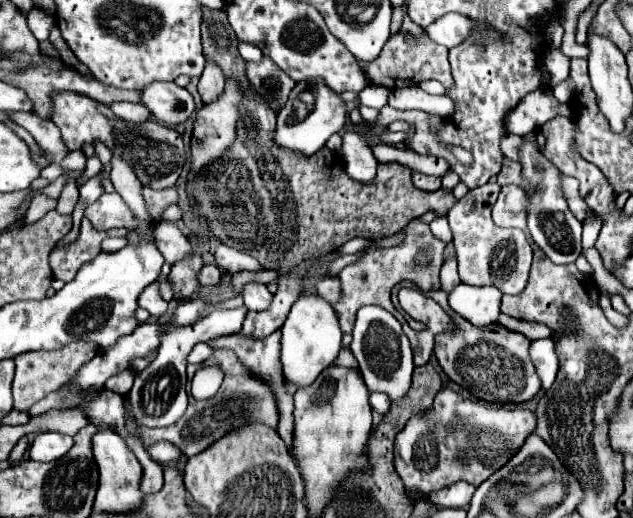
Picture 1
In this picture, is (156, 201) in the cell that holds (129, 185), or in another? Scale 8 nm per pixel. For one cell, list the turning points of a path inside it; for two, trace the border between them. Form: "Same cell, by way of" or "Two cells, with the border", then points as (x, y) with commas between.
Two cells, with the border (144, 187), (142, 189), (142, 193), (145, 197), (147, 210), (152, 223)

